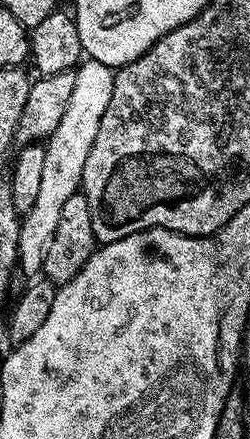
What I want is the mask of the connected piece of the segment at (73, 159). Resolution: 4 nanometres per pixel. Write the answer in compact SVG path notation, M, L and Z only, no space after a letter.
M87 58L79 62L74 71L76 86L72 88L68 109L64 109L60 125L56 125L49 139L45 140L46 156L44 177L40 177L40 194L36 196L36 205L32 205L32 209L21 216L18 228L17 266L24 274L30 275L29 277L37 276L41 272L46 250L52 241L52 233L56 233L56 225L60 222L62 206L68 202L68 197L79 194L84 161L88 161L92 141L96 141L100 117L104 117L104 109L108 109L108 101L112 101L114 73L115 68L95 59Z

